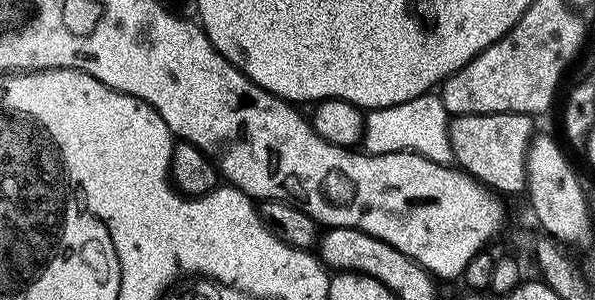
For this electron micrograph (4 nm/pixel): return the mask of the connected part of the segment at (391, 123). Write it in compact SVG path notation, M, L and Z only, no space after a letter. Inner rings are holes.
M430 92L413 97L411 101L385 109L368 111L362 134L364 151L369 154L390 154L395 151L411 151L436 163L450 165L453 153L449 140L449 115L438 93Z

